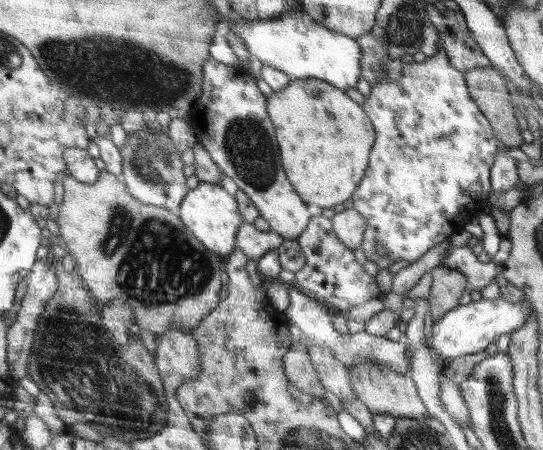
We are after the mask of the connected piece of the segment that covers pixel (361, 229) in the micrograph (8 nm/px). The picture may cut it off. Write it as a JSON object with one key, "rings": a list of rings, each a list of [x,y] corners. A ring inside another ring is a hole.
{"rings":[[[355,208],[344,209],[335,213],[331,220],[334,221],[339,240],[347,244],[347,247],[360,250],[366,232],[366,220],[362,213]]]}

